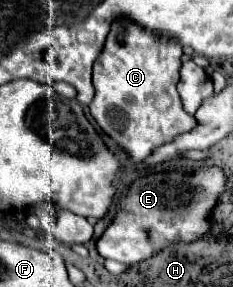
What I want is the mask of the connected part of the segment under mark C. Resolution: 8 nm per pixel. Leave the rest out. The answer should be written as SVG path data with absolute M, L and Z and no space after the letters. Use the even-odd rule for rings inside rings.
M118 17L110 23L104 49L94 63L96 95L90 103L90 113L126 149L132 161L146 159L160 145L170 143L176 135L188 133L198 125L196 117L184 111L174 87L182 65L180 57L182 45L174 39L152 35L152 31L128 17Z

